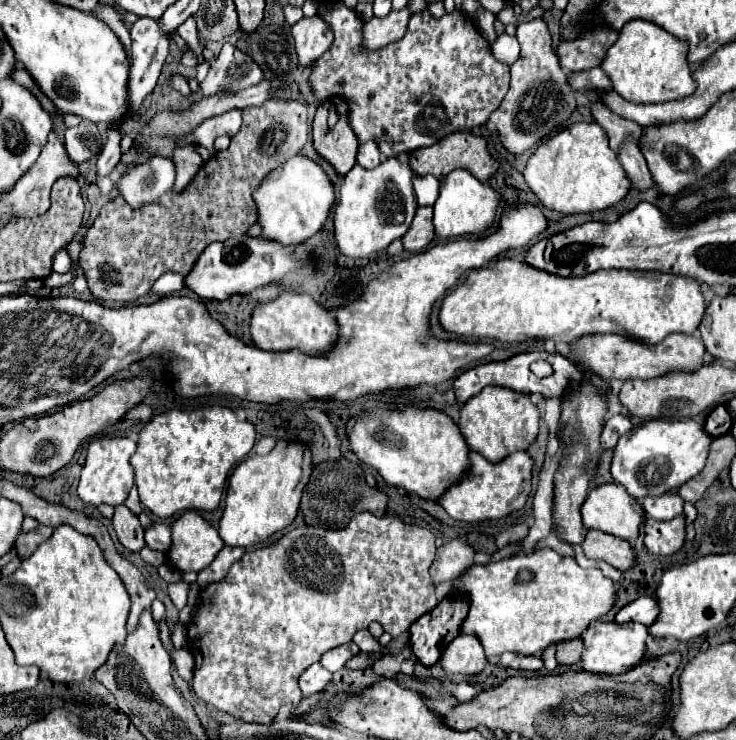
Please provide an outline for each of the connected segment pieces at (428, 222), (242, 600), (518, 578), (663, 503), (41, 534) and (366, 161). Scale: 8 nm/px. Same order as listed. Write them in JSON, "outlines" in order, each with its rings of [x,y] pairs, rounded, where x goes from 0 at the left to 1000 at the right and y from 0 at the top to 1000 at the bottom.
{"outlines":[[[[569,278],[567,289],[558,300],[558,308],[553,311],[553,316],[548,319],[548,335],[558,343],[572,341],[591,319],[588,314],[588,281],[586,278]]],[[[504,692],[482,695],[463,716],[398,714],[368,738],[333,746],[303,784],[273,795],[268,824],[254,841],[257,878],[265,886],[262,935],[308,965],[338,959],[346,973],[371,973],[387,949],[409,949],[404,916],[444,878],[477,868],[480,857],[501,849],[504,841],[515,841],[526,857],[539,862],[594,819],[583,778],[588,754],[591,724],[586,716],[534,697],[512,700]]],[[[735,741],[678,759],[640,765],[629,773],[629,778],[615,786],[610,805],[618,800],[624,800],[624,805],[637,808],[637,827],[626,841],[626,857],[645,857],[659,878],[662,892],[667,892],[683,881],[730,886],[746,870],[784,862],[803,841],[808,841],[814,832],[825,830],[833,822],[838,792],[833,784],[822,781],[814,768],[795,770],[781,759],[781,754],[760,751],[749,741]]],[[[904,665],[901,670],[879,670],[874,676],[874,686],[879,697],[898,697],[909,703],[912,697],[923,697],[928,692],[928,673],[917,665]]],[[[58,708],[50,716],[45,716],[45,719],[29,722],[26,732],[23,732],[23,751],[26,751],[26,757],[37,757],[56,732],[69,727],[69,722],[72,722],[72,714],[58,711]]],[[[499,192],[485,200],[485,222],[490,227],[510,227],[518,219],[518,205],[510,192]]]]}

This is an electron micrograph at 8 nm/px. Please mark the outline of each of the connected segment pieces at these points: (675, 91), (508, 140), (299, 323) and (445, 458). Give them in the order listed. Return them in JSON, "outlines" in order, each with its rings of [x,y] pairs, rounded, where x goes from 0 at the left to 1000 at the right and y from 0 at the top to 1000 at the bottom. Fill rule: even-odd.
{"outlines":[[[[857,27],[852,35],[846,35],[841,54],[825,68],[817,92],[830,105],[836,124],[855,138],[887,141],[928,135],[947,119],[933,84],[933,57],[876,27]]],[[[730,24],[702,35],[702,54],[708,59],[708,78],[694,89],[694,119],[678,146],[667,154],[667,165],[675,173],[681,197],[694,208],[708,208],[762,176],[781,149],[781,124],[762,95],[760,78],[751,70],[749,46],[743,32]]],[[[382,395],[376,403],[346,414],[346,419],[341,422],[338,449],[341,449],[341,459],[355,473],[406,470],[409,476],[417,476],[417,478],[433,478],[433,476],[444,476],[444,470],[450,470],[450,465],[458,454],[458,438],[455,438],[452,422],[428,411],[428,405],[423,405],[423,400]]],[[[515,551],[474,568],[471,589],[485,619],[507,630],[526,654],[550,659],[553,665],[567,668],[577,676],[596,676],[596,670],[602,670],[613,657],[632,649],[632,641],[637,638],[637,603],[629,595],[621,573],[607,559],[588,551],[553,551],[548,557]]]]}

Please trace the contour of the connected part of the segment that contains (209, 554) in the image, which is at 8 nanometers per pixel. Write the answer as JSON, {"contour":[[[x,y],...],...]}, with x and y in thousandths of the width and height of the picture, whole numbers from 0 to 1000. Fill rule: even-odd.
{"contour":[[[262,689],[240,700],[232,716],[235,735],[230,741],[230,757],[243,773],[273,773],[303,741],[295,716]]]}

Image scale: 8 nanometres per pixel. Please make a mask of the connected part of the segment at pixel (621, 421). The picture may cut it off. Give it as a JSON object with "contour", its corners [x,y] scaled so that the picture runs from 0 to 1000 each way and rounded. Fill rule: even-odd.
{"contour":[[[836,559],[836,562],[830,562],[827,568],[825,568],[825,573],[822,573],[822,578],[819,578],[819,586],[817,586],[817,600],[819,600],[819,605],[833,605],[838,597],[841,597],[841,592],[849,586],[849,584],[855,584],[857,581],[857,568],[855,568],[855,562],[849,562],[849,559]]]}

